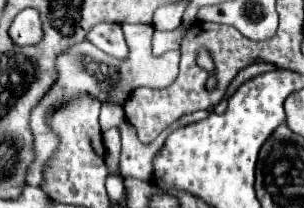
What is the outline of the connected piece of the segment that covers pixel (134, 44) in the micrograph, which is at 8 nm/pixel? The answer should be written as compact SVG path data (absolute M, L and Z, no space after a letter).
M122 24L127 46L129 46L129 54L125 60L117 60L113 56L107 56L105 52L101 52L97 46L93 46L91 42L81 42L77 46L73 46L69 52L63 52L57 58L57 70L59 70L59 80L53 84L53 88L49 90L49 94L43 98L41 104L37 104L37 108L31 114L31 128L35 134L35 154L37 160L31 164L29 172L27 172L27 184L33 186L41 186L43 182L43 166L53 158L53 154L59 148L59 138L51 132L47 120L53 112L57 112L59 108L63 108L65 104L69 104L73 98L77 96L91 96L95 100L99 100L101 104L119 104L125 106L125 102L129 100L131 92L137 86L149 86L149 88L165 88L169 84L173 84L173 80L177 78L177 70L179 70L179 50L171 50L165 52L161 56L153 56L151 52L151 38L153 38L154 28L150 24Z

